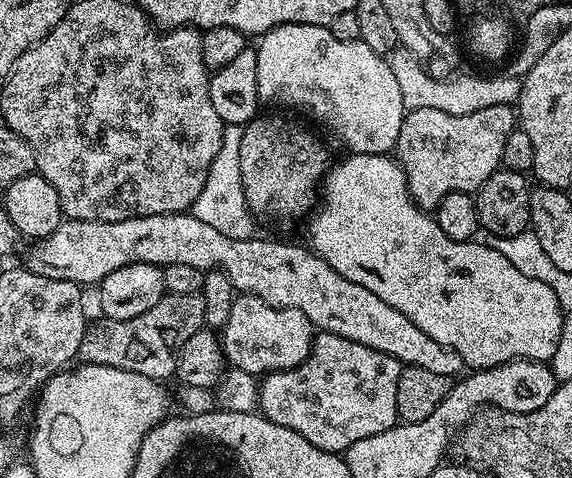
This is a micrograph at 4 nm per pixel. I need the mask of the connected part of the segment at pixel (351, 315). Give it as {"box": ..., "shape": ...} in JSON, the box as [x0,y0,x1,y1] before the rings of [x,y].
{"box":[26,211,464,378],"shape":[[[190,211],[186,213],[166,213],[165,215],[145,215],[133,219],[120,221],[73,221],[65,219],[53,231],[53,235],[38,238],[35,245],[27,253],[26,268],[33,270],[37,275],[45,275],[49,279],[73,281],[80,287],[98,286],[117,267],[125,267],[129,263],[149,263],[150,265],[164,266],[173,263],[185,263],[189,267],[197,267],[204,271],[222,270],[228,277],[229,283],[235,291],[248,297],[259,297],[265,303],[276,305],[282,309],[301,311],[305,319],[309,319],[316,330],[341,335],[345,339],[353,339],[353,343],[361,343],[365,347],[373,347],[373,351],[381,351],[385,355],[393,355],[403,365],[425,367],[425,371],[433,371],[437,375],[449,378],[456,376],[458,369],[464,368],[463,360],[457,351],[446,349],[437,339],[429,339],[421,327],[409,323],[401,311],[389,307],[373,291],[365,291],[361,283],[353,283],[345,279],[325,259],[321,259],[310,248],[299,245],[290,245],[287,241],[270,241],[267,237],[256,235],[249,239],[229,239],[221,235],[214,227],[209,227],[201,219],[194,217]]]}

